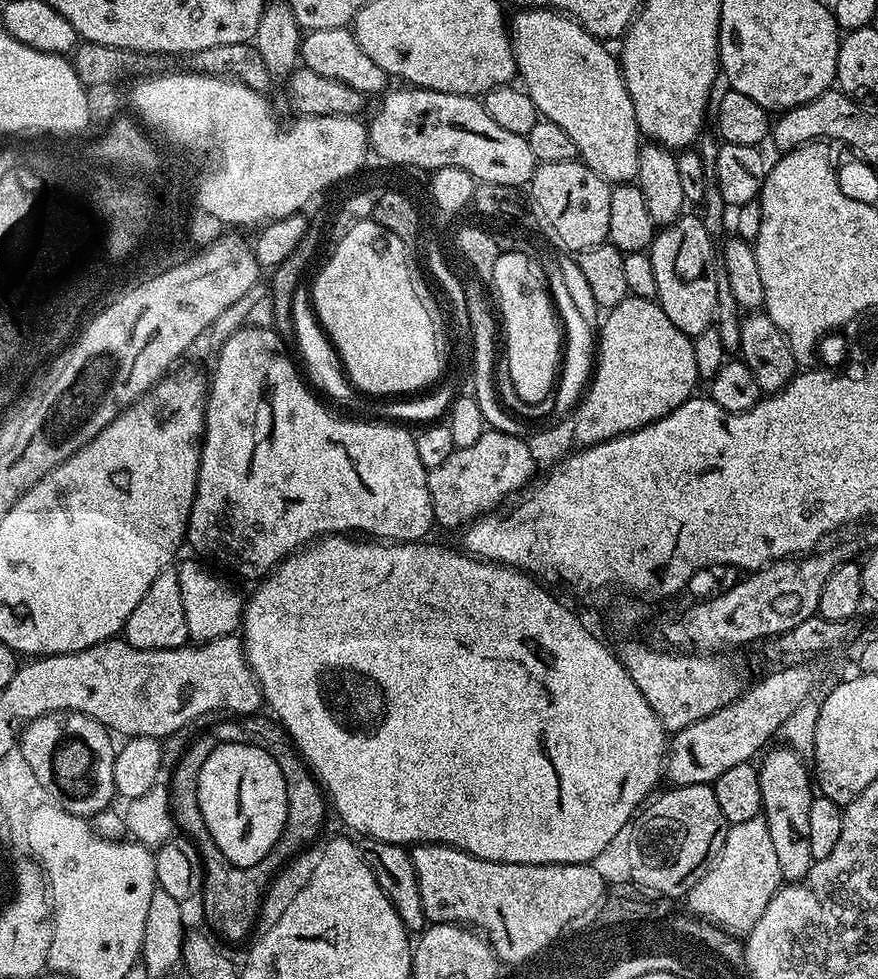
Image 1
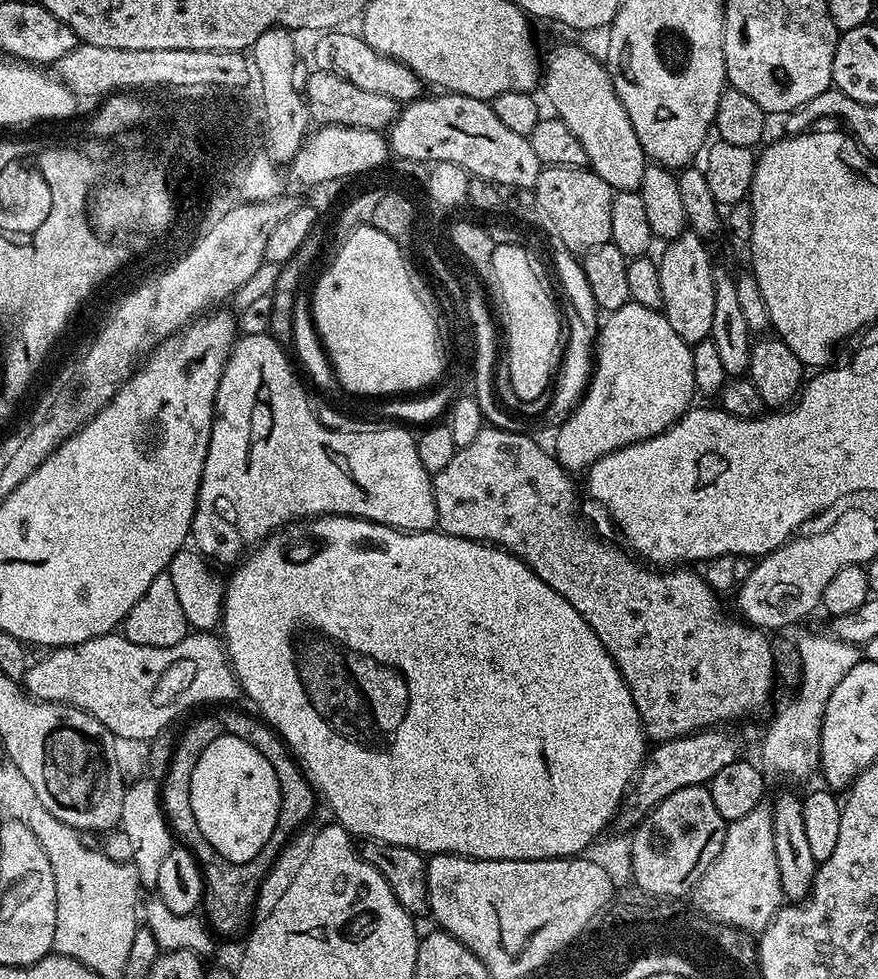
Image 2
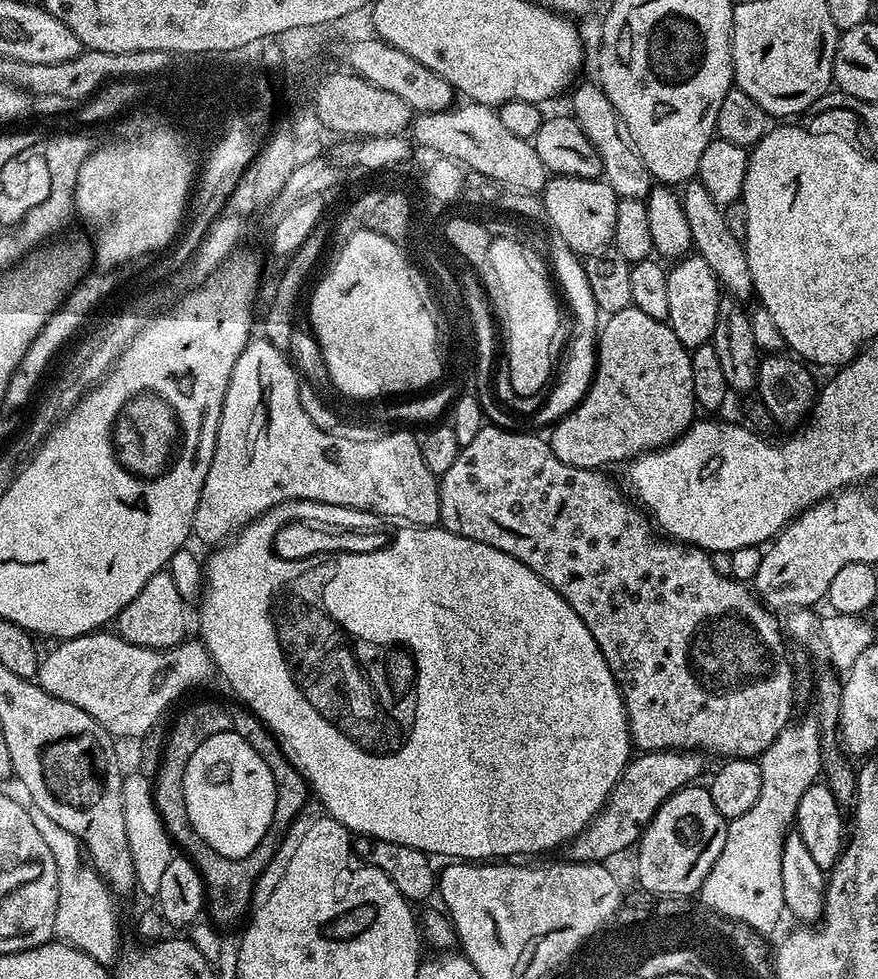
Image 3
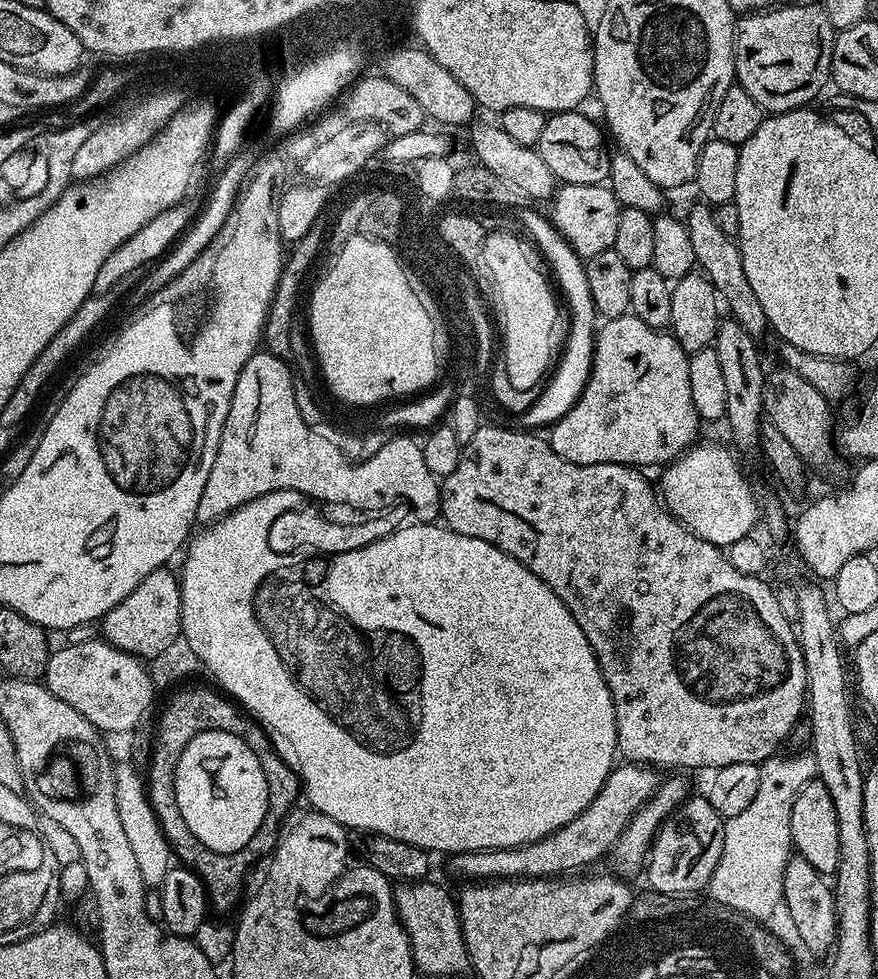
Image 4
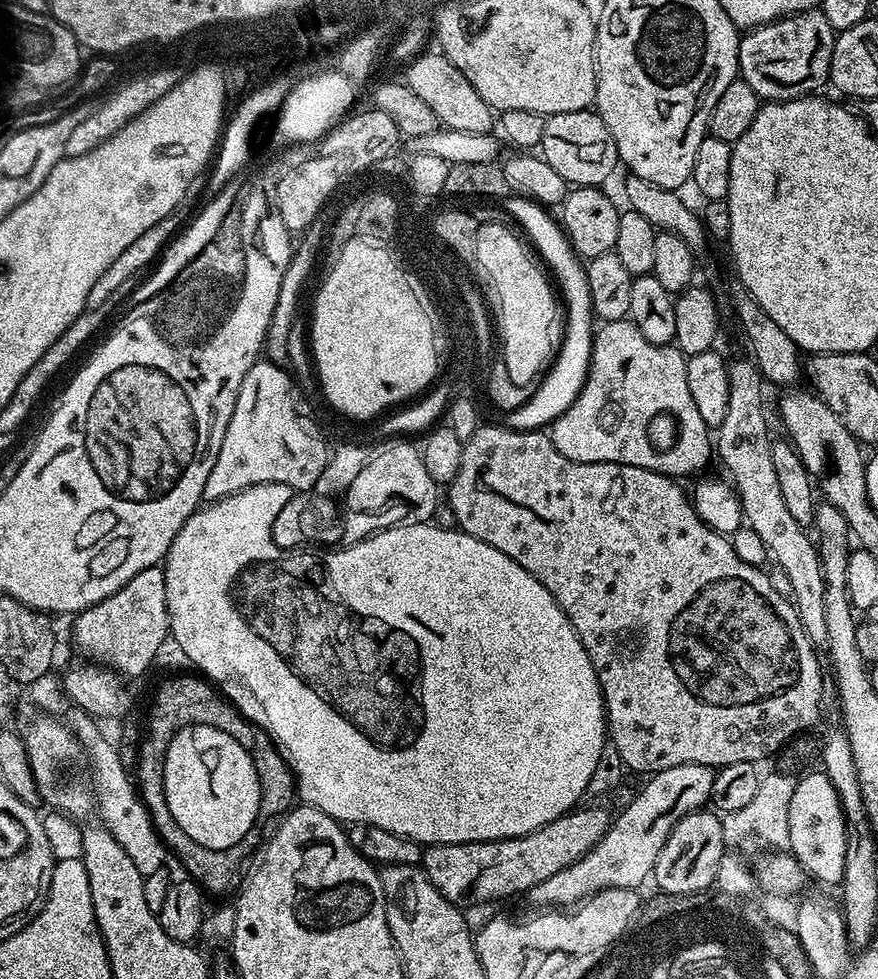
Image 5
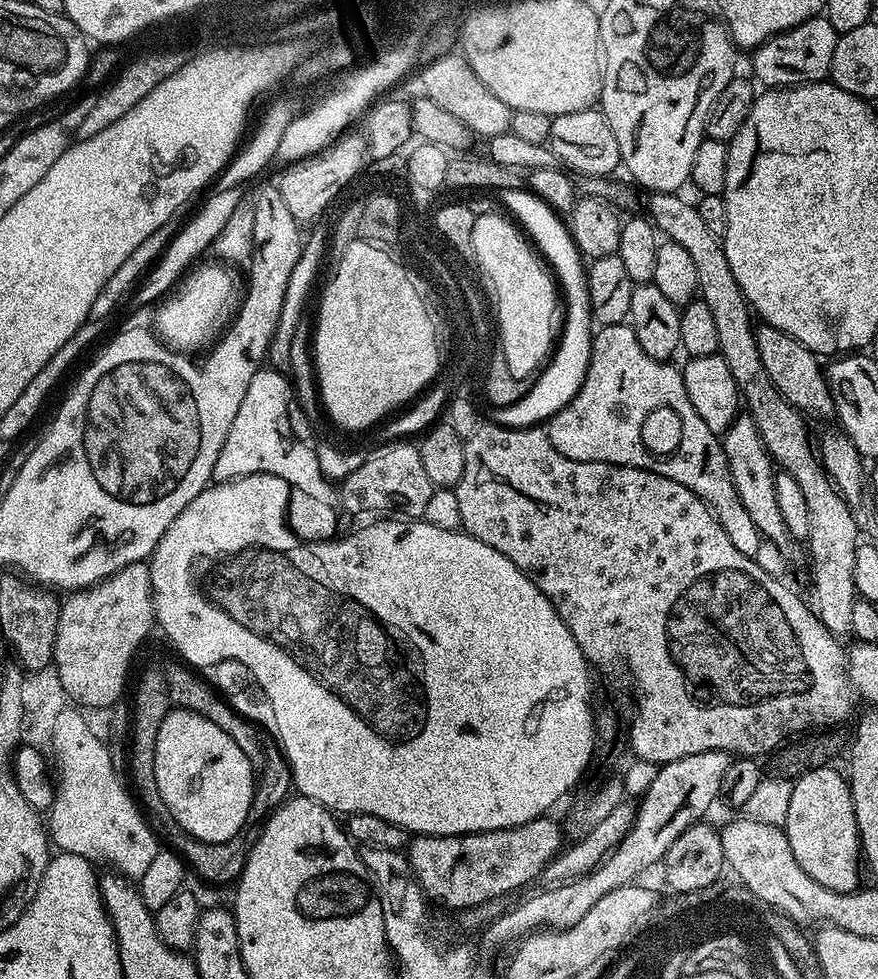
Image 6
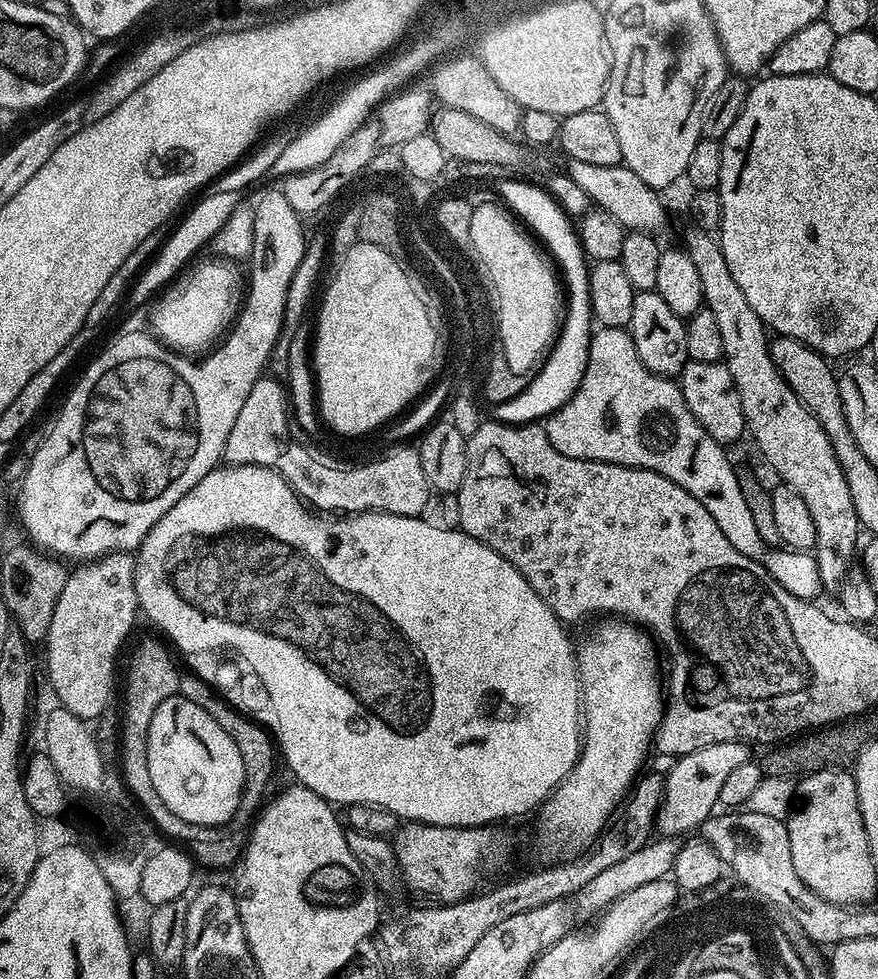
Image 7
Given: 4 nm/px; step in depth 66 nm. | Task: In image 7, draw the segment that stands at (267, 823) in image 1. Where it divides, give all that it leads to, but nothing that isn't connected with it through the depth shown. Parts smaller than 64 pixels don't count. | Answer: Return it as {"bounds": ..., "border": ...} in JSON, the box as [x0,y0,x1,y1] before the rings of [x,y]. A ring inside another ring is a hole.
{"bounds":[146,694,246,828],"border":[[[179,694],[166,698],[150,721],[146,755],[150,782],[170,814],[178,814],[182,822],[203,828],[232,823],[234,814],[242,807],[246,787],[244,759],[238,754],[234,738],[202,706],[194,706],[194,702]]]}

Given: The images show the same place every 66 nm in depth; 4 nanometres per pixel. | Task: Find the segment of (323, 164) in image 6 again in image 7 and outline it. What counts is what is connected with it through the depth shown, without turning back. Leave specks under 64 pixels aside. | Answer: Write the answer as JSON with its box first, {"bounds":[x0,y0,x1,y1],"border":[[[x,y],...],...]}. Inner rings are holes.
{"bounds":[282,118,380,214],"border":[[[369,118],[362,126],[358,126],[358,130],[354,130],[354,134],[350,134],[350,138],[346,138],[346,142],[342,142],[342,146],[338,146],[338,150],[334,150],[334,154],[330,154],[330,158],[326,158],[326,162],[308,172],[295,172],[293,176],[283,177],[282,191],[286,202],[290,202],[297,214],[316,212],[326,207],[336,195],[340,196],[353,183],[364,167],[373,163],[380,147],[380,121]]]}

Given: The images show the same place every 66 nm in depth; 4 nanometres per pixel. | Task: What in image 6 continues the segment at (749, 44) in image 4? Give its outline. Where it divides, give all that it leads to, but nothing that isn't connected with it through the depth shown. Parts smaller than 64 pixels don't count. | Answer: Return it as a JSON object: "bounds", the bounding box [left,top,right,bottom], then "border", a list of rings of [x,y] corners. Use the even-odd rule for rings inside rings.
{"bounds":[751,15,838,88],"border":[[[827,15],[813,16],[790,30],[780,32],[751,53],[751,75],[768,88],[792,88],[795,84],[815,84],[832,71],[834,46],[838,33],[830,26]]]}

